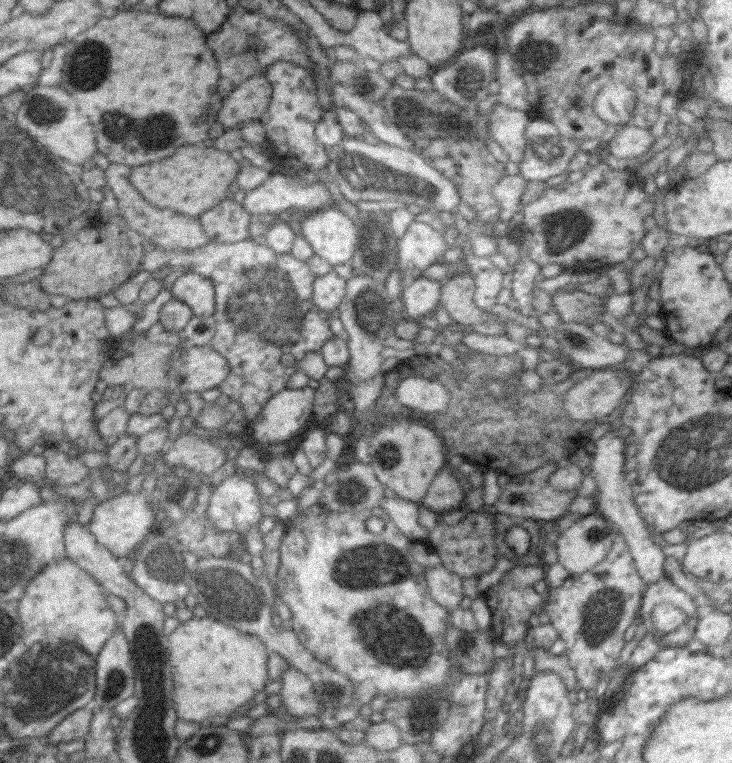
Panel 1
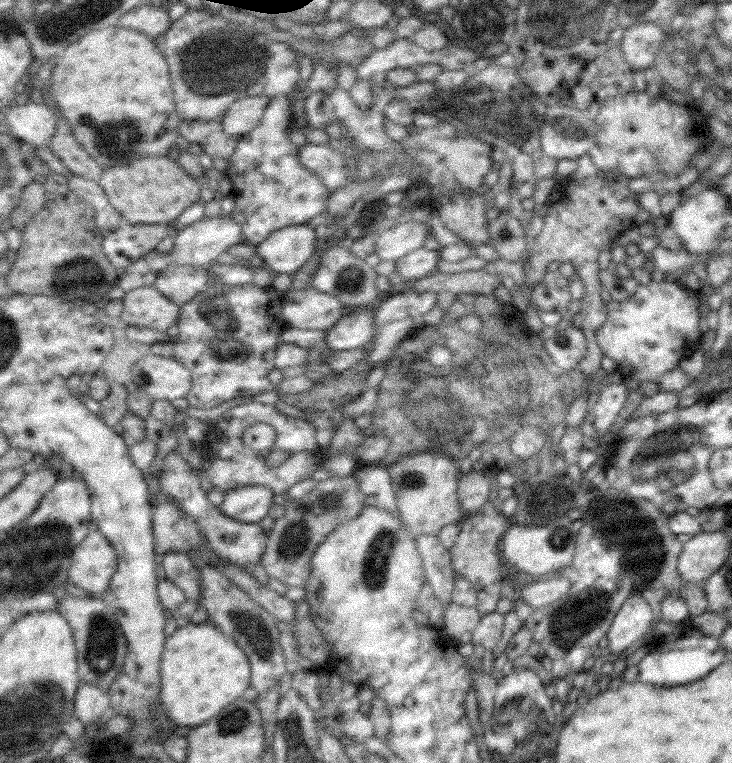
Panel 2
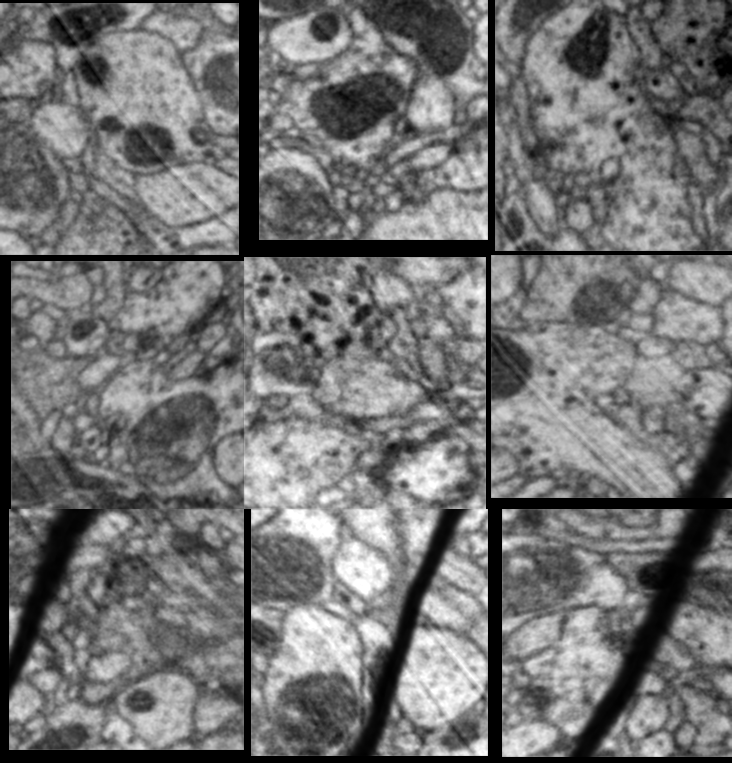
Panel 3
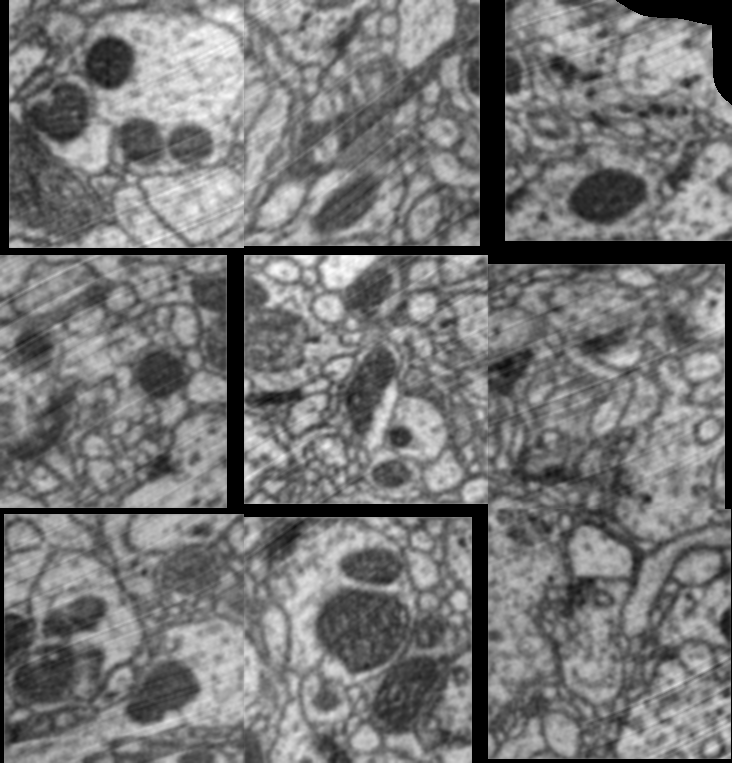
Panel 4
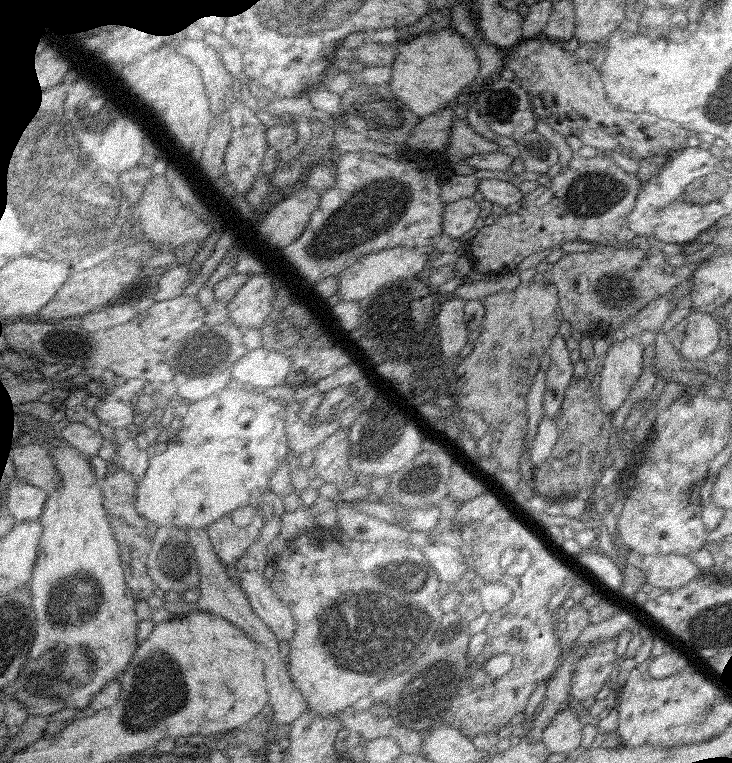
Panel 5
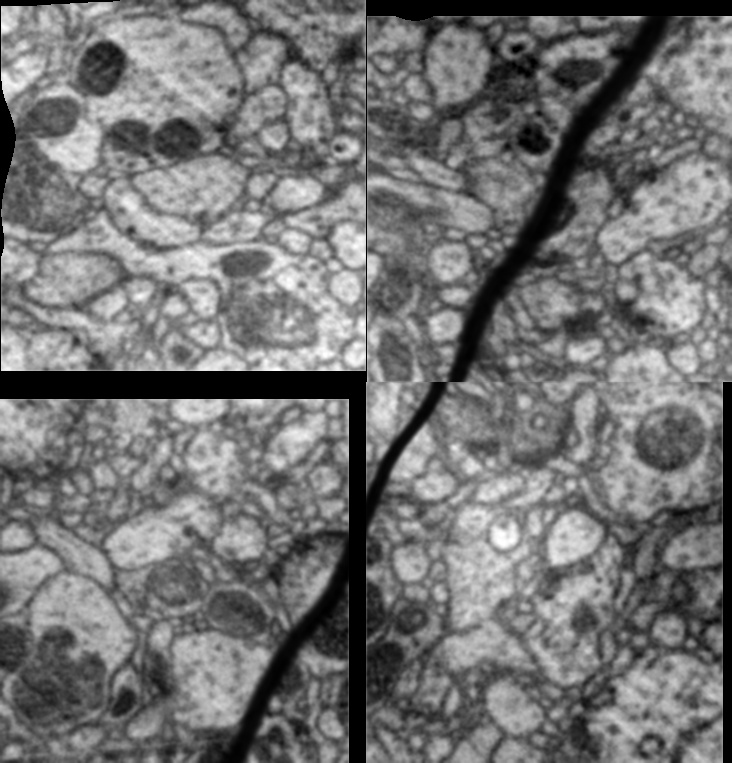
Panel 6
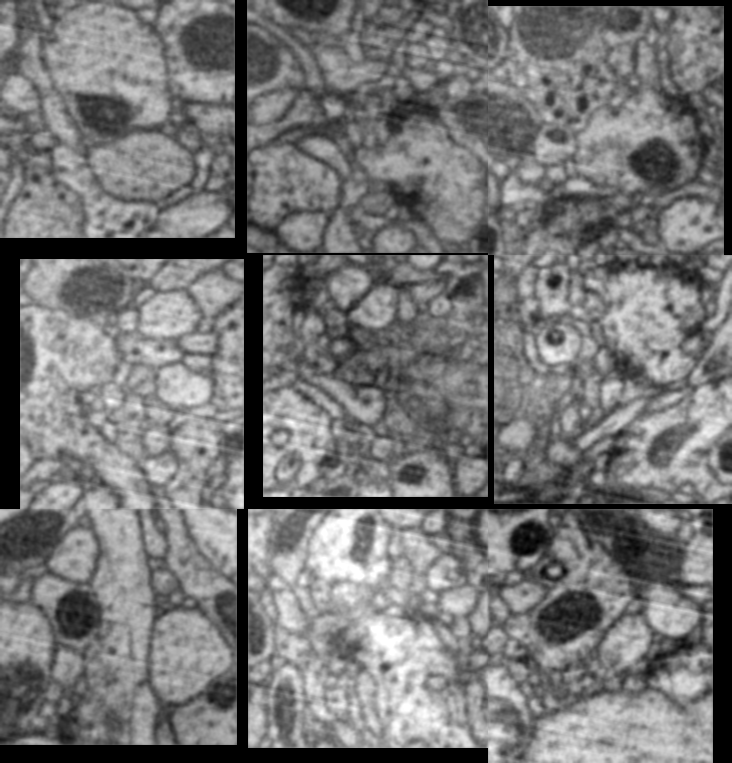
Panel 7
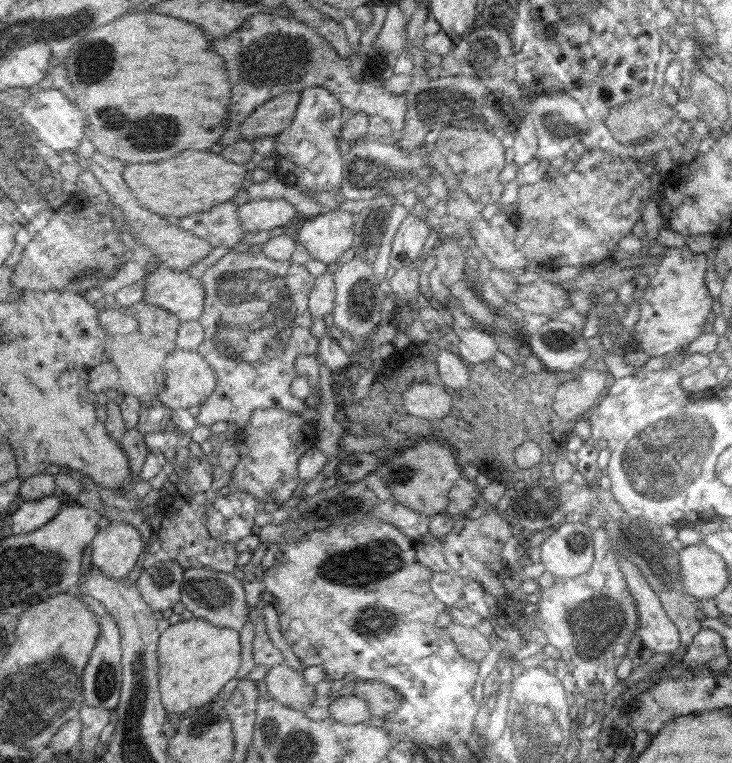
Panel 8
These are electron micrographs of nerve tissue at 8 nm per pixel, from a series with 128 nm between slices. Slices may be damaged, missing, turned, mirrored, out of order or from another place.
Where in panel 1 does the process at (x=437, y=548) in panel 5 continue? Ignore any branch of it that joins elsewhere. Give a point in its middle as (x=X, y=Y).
(x=446, y=587)

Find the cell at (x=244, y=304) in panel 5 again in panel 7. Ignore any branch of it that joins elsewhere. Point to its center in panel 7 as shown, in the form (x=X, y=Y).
(x=167, y=315)

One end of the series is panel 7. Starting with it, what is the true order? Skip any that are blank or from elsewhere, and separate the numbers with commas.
7, 2, 3, 8, 1, 6, 4, 5

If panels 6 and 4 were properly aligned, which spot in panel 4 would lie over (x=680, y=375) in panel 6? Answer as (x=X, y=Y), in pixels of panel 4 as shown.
(x=693, y=385)

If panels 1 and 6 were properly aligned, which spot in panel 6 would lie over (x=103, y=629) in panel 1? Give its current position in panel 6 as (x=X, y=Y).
(x=109, y=646)

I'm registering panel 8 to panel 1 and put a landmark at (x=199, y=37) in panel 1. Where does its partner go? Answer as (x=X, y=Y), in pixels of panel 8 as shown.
(x=224, y=48)

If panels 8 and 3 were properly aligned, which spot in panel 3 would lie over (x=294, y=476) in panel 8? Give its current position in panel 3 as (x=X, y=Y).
(x=40, y=696)

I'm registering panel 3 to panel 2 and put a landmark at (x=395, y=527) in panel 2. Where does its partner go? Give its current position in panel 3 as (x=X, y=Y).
(x=603, y=6)

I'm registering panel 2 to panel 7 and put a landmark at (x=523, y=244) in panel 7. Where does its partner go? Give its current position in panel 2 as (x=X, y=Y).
(x=539, y=234)

